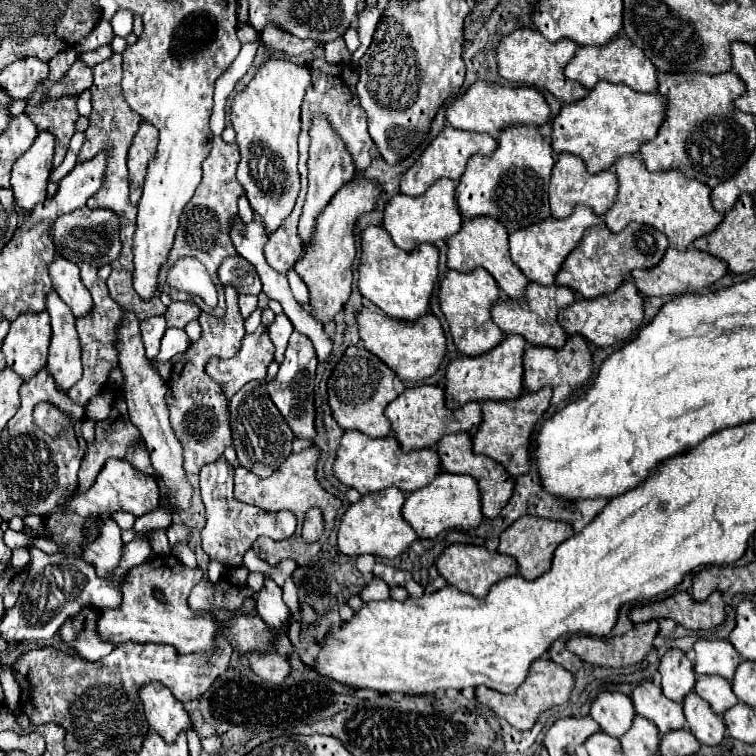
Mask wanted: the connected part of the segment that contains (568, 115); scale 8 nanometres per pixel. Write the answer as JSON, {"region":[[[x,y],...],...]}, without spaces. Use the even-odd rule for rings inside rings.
{"region":[[[599,82],[587,98],[575,104],[563,104],[553,120],[553,150],[583,158],[589,174],[609,170],[617,158],[639,154],[645,142],[651,142],[667,114],[667,98],[661,94],[641,94],[627,84]]]}

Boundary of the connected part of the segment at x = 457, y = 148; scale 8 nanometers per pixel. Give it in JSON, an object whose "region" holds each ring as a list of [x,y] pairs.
{"region":[[[447,126],[421,154],[421,158],[415,162],[413,168],[409,168],[403,178],[401,178],[401,192],[407,196],[421,196],[431,184],[435,184],[441,178],[449,180],[459,180],[467,168],[467,162],[475,154],[493,154],[497,150],[497,140],[491,138],[489,134],[475,134],[475,132],[465,132]]]}

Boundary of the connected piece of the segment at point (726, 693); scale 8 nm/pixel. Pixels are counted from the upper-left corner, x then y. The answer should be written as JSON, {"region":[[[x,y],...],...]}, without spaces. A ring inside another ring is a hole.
{"region":[[[699,676],[695,690],[705,702],[709,702],[717,716],[723,716],[725,710],[739,702],[731,690],[731,682],[719,676]]]}

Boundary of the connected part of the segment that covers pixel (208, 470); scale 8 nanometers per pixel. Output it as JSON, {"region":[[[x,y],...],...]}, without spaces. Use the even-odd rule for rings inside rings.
{"region":[[[219,458],[219,462],[203,466],[199,474],[199,486],[201,486],[203,504],[207,510],[207,524],[201,530],[203,550],[209,554],[211,560],[221,562],[229,570],[237,568],[243,562],[245,552],[251,548],[257,536],[268,534],[268,537],[280,541],[290,538],[297,528],[295,514],[289,510],[267,512],[257,506],[239,502],[233,494],[233,468],[227,464],[225,458]]]}

